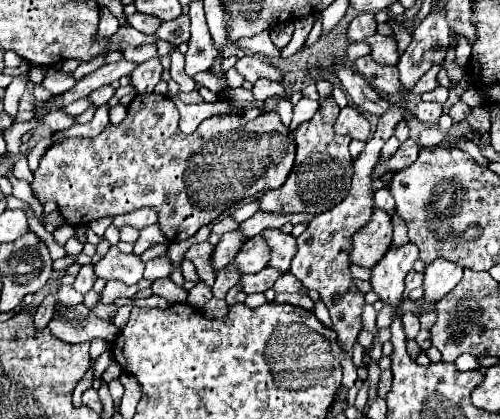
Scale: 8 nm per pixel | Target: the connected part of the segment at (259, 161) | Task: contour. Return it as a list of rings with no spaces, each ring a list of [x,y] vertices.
[[[145,93],[129,103],[127,115],[119,125],[107,125],[97,137],[73,137],[49,147],[41,157],[39,169],[33,173],[31,189],[41,203],[55,201],[63,219],[71,225],[87,225],[95,219],[131,213],[147,205],[155,207],[161,231],[175,243],[193,237],[203,225],[211,225],[233,203],[281,187],[291,173],[293,161],[293,131],[275,113],[247,123],[241,123],[239,113],[219,113],[207,117],[193,135],[183,135],[177,127],[177,107],[173,101],[157,93]]]

